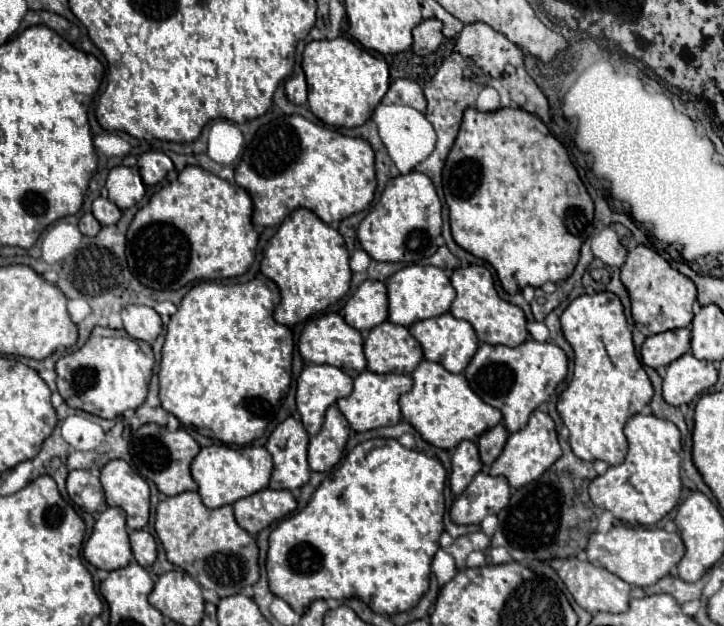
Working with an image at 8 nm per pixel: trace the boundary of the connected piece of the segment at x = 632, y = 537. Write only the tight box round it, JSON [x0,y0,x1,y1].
[587,526,685,586]

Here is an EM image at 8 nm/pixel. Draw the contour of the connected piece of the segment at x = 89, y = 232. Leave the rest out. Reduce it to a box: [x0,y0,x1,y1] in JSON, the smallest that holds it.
[79,214,101,236]

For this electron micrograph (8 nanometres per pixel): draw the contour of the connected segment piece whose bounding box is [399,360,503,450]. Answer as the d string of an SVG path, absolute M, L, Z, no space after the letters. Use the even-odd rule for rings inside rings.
M421 360L411 376L415 384L399 400L401 414L411 422L423 440L439 448L451 450L463 440L477 440L485 430L497 426L503 420L503 414L497 408L485 404L471 390L463 374L451 374L439 362Z

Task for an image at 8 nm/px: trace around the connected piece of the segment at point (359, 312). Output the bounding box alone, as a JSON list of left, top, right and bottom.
[345,280,387,330]

